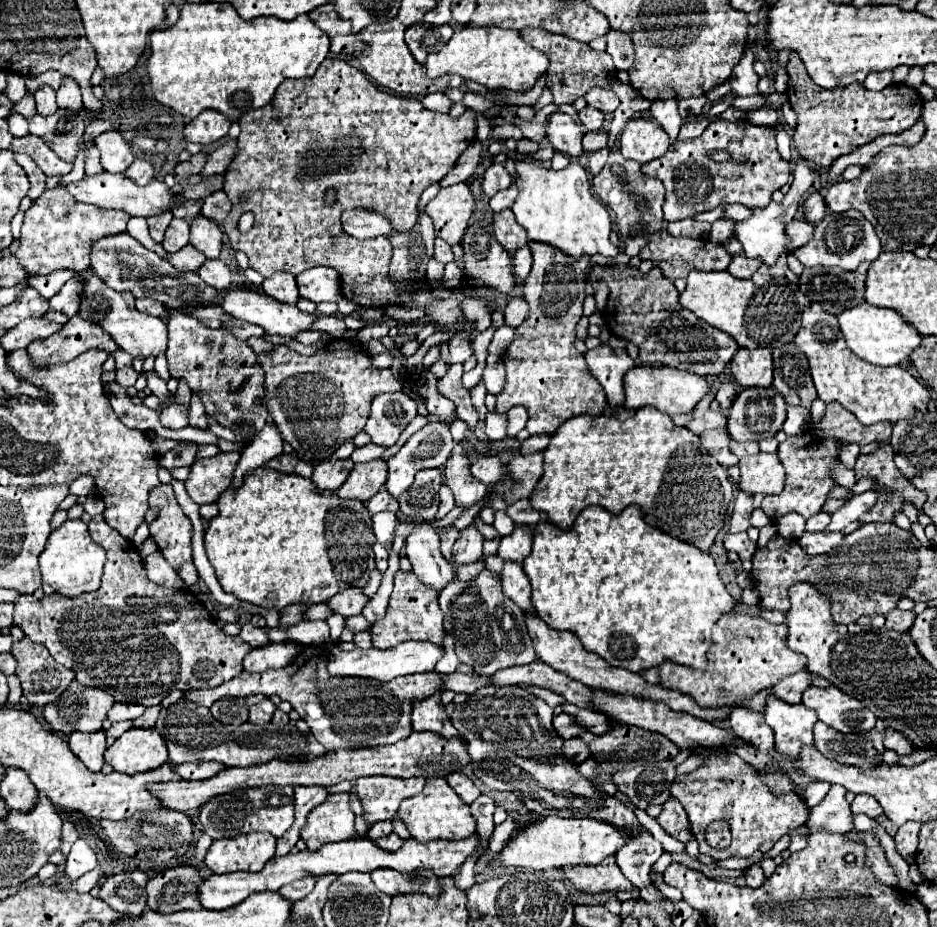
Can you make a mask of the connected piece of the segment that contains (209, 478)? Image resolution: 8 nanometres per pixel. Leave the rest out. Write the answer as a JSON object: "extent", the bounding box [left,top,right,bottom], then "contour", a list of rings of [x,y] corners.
{"extent":[184,452,238,504],"contour":[[[220,452],[212,458],[196,460],[190,466],[190,474],[184,482],[188,496],[196,504],[214,504],[230,486],[238,458],[238,452]]]}

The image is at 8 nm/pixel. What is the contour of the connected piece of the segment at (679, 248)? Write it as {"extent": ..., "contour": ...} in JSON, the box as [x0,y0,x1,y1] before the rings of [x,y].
{"extent":[640,230,732,280],"contour":[[[666,230],[656,232],[650,236],[648,246],[640,252],[642,260],[652,260],[670,280],[686,278],[690,270],[726,270],[732,256],[726,252],[722,244],[716,244],[708,238],[684,238],[684,236],[670,236]]]}

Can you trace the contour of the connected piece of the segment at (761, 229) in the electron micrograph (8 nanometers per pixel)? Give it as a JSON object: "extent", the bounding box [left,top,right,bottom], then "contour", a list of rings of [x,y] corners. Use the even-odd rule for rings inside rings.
{"extent":[734,162,814,264],"contour":[[[796,162],[794,164],[794,180],[792,180],[792,186],[790,186],[790,192],[784,196],[784,202],[776,204],[776,202],[770,202],[766,208],[756,208],[752,210],[754,214],[744,220],[744,222],[738,222],[736,228],[734,228],[734,236],[742,242],[742,250],[748,258],[762,258],[766,264],[776,264],[776,260],[782,256],[782,254],[790,254],[792,250],[786,246],[788,238],[786,238],[786,224],[794,220],[794,214],[800,206],[800,200],[802,200],[802,194],[812,186],[814,182],[814,176],[812,176],[812,168],[806,164],[806,162]]]}

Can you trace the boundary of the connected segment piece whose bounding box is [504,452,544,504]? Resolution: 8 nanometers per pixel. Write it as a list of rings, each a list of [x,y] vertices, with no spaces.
[[[538,452],[532,456],[522,456],[520,460],[512,460],[508,464],[508,472],[520,484],[504,496],[506,504],[512,504],[520,498],[528,498],[532,494],[538,478],[542,476],[542,470],[544,470],[544,452]]]

